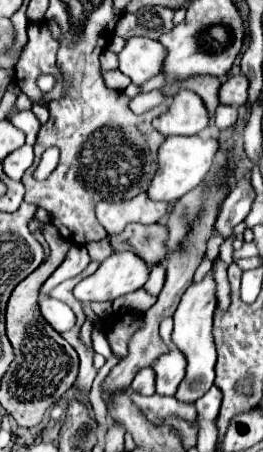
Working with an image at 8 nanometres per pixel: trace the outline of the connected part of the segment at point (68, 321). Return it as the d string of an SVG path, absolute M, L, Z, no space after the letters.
M41 295L39 305L41 305L43 317L45 317L59 333L65 333L65 331L69 331L69 329L75 327L77 317L75 317L75 313L71 311L69 305L65 305L65 303L57 301L57 299L45 297L45 295Z

